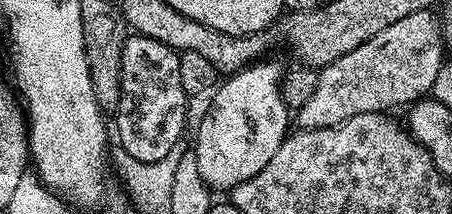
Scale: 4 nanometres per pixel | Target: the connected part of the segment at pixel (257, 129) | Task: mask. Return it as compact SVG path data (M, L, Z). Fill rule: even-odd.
M267 60L249 64L240 72L231 73L225 79L228 81L225 84L223 81L211 93L212 105L209 106L208 113L200 120L200 129L196 132L196 145L194 145L198 158L198 174L202 174L209 189L231 190L237 188L242 182L254 178L254 174L258 174L258 170L265 168L270 158L274 158L278 146L282 146L285 136L289 135L290 109L283 101L283 95L280 92L281 80L284 79L286 72L284 68L280 69L278 61Z

